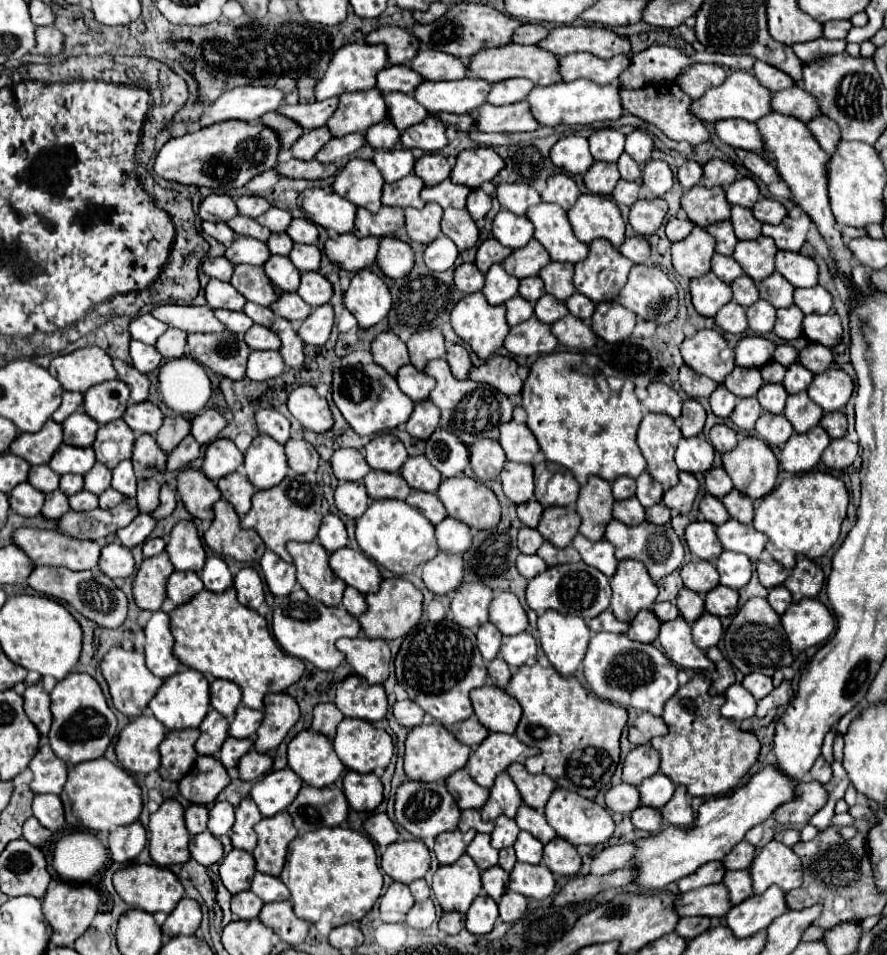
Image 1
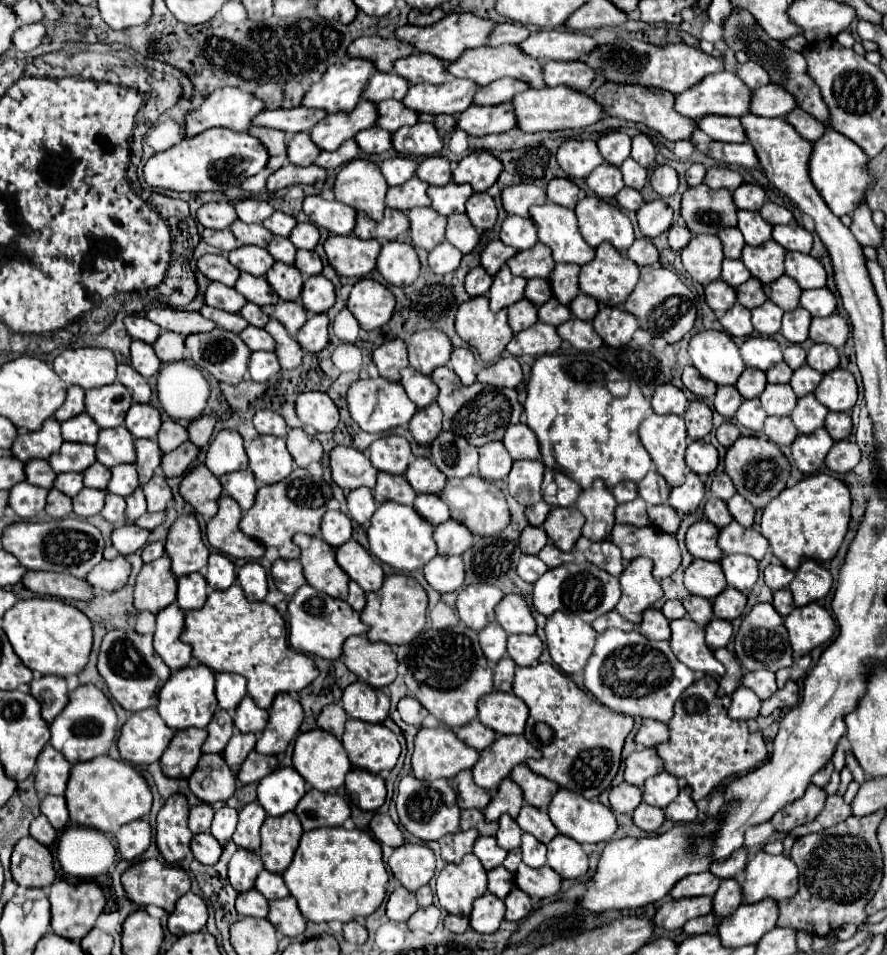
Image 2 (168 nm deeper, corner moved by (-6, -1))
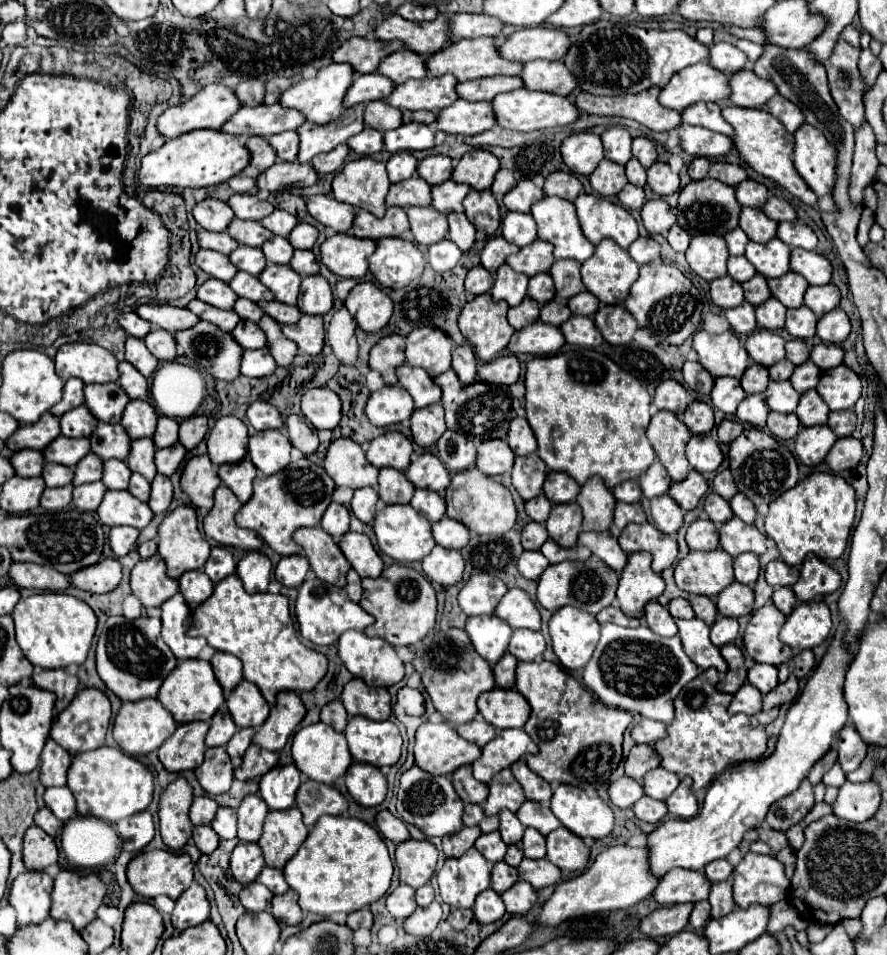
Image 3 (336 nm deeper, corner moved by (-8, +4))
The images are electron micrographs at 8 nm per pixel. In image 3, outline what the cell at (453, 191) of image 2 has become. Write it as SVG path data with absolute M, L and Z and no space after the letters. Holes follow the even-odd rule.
M452 180L432 186L432 208L436 208L442 214L450 212L464 212L462 200L470 192L470 186L456 184Z

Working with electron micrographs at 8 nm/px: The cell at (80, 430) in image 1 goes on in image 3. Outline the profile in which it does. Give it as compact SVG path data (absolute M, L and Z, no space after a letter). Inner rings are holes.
M84 404L68 410L60 418L60 428L64 428L64 436L68 438L84 438L84 436L78 436L76 432L88 432L90 436L96 430L96 426L98 426L98 420L90 414L90 410Z

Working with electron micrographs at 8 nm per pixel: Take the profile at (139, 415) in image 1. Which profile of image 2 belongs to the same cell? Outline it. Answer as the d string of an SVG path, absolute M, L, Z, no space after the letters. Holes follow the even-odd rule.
M134 403L128 409L126 427L130 429L130 433L134 437L156 439L156 433L160 431L160 425L162 425L162 419L160 419L160 411L156 407Z

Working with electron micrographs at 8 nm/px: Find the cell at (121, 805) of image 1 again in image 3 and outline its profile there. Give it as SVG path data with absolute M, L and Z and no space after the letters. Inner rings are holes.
M102 746L72 758L72 766L68 770L68 788L76 798L78 814L82 808L82 816L90 814L106 822L118 822L124 816L132 816L148 808L152 802L152 772L122 750Z

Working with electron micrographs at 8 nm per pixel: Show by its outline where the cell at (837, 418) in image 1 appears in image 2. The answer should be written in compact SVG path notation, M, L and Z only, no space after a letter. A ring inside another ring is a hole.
M828 413L826 431L830 431L830 437L834 441L848 439L848 435L852 433L852 417L850 417L850 413Z

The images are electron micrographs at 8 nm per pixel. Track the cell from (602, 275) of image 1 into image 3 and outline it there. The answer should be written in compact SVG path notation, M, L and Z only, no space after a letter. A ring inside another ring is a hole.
M602 240L592 258L582 264L582 282L604 304L626 300L630 286L638 278L638 264L612 240Z

